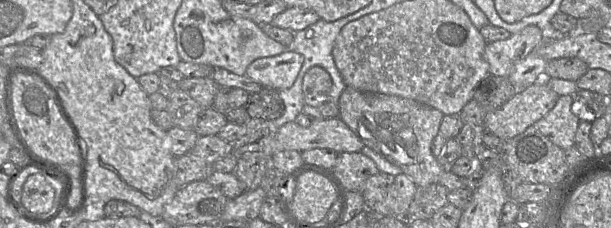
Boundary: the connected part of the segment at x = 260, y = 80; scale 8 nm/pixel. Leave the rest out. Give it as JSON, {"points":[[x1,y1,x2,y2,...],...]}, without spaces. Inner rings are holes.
{"points":[[288,49,276,56,254,60,247,67,246,75,263,88,279,91,289,89,293,86,303,62,303,55]]}

